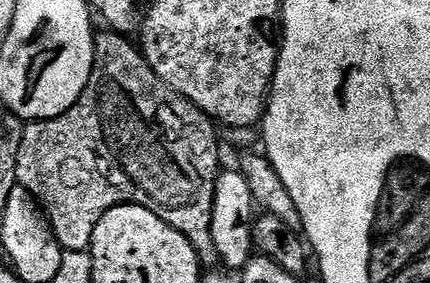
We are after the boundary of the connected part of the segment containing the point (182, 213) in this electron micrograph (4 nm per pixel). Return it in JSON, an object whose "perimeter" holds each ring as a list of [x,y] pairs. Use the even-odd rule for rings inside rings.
{"perimeter":[[[96,32],[93,71],[89,75],[89,83],[85,83],[85,91],[81,91],[81,99],[77,99],[77,103],[73,103],[73,107],[69,107],[69,111],[65,111],[59,117],[54,117],[48,121],[33,121],[24,128],[21,151],[17,151],[17,182],[22,188],[28,189],[31,196],[39,202],[42,212],[51,223],[55,238],[59,240],[59,246],[66,252],[84,251],[90,246],[93,231],[100,219],[105,216],[107,210],[112,209],[115,205],[140,205],[148,209],[153,215],[157,215],[157,219],[169,223],[169,227],[181,231],[181,235],[185,235],[185,239],[189,239],[189,243],[199,253],[200,262],[204,266],[211,265],[215,261],[214,249],[215,241],[217,241],[216,234],[211,232],[211,216],[217,204],[215,181],[221,172],[219,141],[215,138],[216,122],[212,121],[207,114],[201,112],[192,101],[186,101],[182,95],[174,93],[149,67],[149,63],[143,57],[142,52],[134,44],[131,46],[123,38],[122,32],[106,32]]]}

